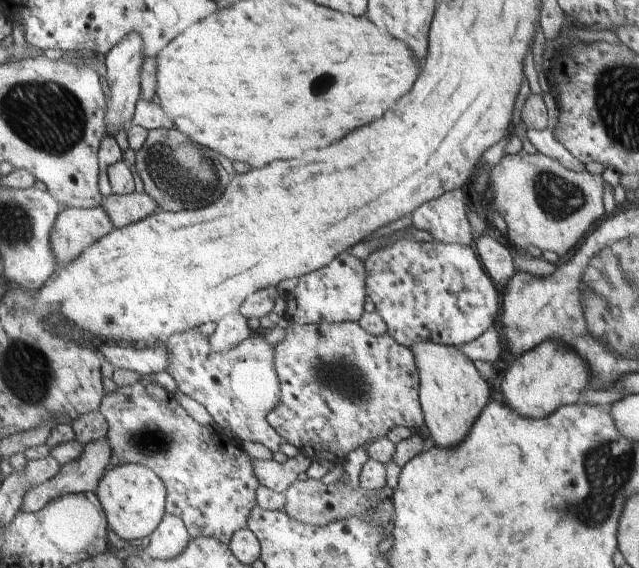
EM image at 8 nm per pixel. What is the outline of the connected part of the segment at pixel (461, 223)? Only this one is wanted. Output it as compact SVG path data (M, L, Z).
M454 189L420 205L413 214L413 227L434 235L435 242L459 245L476 243L468 215L469 189Z

